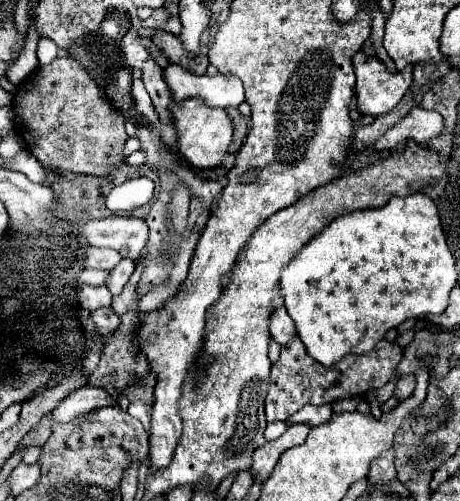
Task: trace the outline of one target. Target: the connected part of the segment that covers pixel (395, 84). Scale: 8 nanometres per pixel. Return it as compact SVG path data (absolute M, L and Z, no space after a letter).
M358 51L352 57L352 63L356 71L356 107L362 115L378 117L390 113L400 103L400 99L412 83L412 67L404 67L402 73L390 73L380 59L368 57L364 51Z

